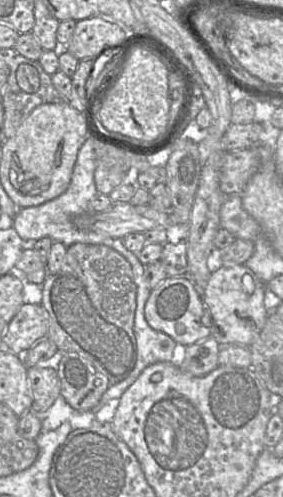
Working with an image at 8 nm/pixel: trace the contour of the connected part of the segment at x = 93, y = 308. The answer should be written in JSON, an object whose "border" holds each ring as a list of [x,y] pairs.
{"border":[[[75,243],[67,247],[65,259],[56,273],[48,274],[43,283],[43,297],[41,304],[48,313],[49,327],[47,338],[53,341],[59,353],[76,352],[90,358],[97,364],[109,379],[109,385],[117,384],[126,379],[133,370],[136,363],[136,340],[134,336],[134,315],[136,310],[136,284],[133,278],[130,263],[119,252],[106,245],[92,245]]]}

